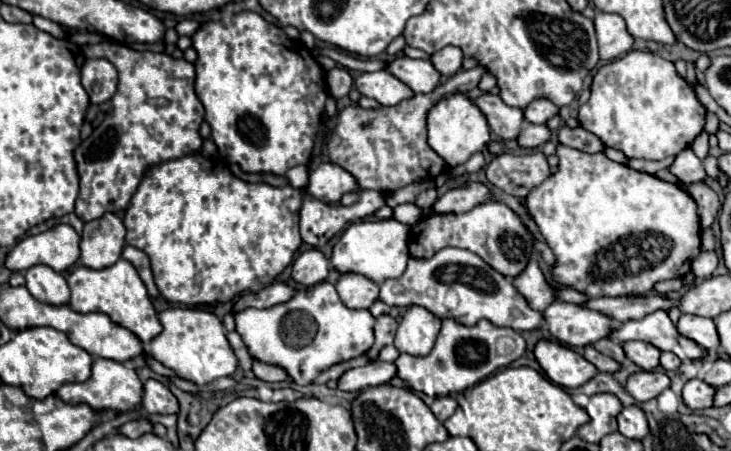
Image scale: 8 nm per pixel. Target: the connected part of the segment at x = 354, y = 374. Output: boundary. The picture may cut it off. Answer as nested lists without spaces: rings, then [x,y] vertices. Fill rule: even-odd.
[[[373,362],[361,368],[349,368],[345,370],[339,380],[337,386],[343,392],[355,392],[355,390],[365,390],[369,386],[381,386],[387,380],[391,380],[395,376],[395,366],[391,362]]]

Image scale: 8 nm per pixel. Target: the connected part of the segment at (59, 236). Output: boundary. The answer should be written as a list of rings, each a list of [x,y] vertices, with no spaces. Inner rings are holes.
[[[57,224],[37,236],[27,236],[9,252],[5,266],[9,270],[27,270],[35,264],[45,264],[61,272],[79,258],[79,234],[69,224]]]

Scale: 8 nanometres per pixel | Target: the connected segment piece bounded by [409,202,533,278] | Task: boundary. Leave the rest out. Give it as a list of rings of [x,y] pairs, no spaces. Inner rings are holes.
[[[485,202],[465,214],[433,214],[411,226],[409,252],[413,258],[431,258],[441,248],[459,246],[481,256],[491,268],[503,276],[519,276],[531,258],[531,240],[525,222],[503,202]]]

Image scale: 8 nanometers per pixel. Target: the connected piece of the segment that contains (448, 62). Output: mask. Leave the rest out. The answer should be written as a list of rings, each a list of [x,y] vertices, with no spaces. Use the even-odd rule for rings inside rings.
[[[445,46],[443,50],[431,54],[429,62],[435,66],[435,70],[439,70],[439,74],[443,78],[453,76],[455,72],[461,70],[461,62],[463,62],[463,54],[459,48],[455,46]]]

